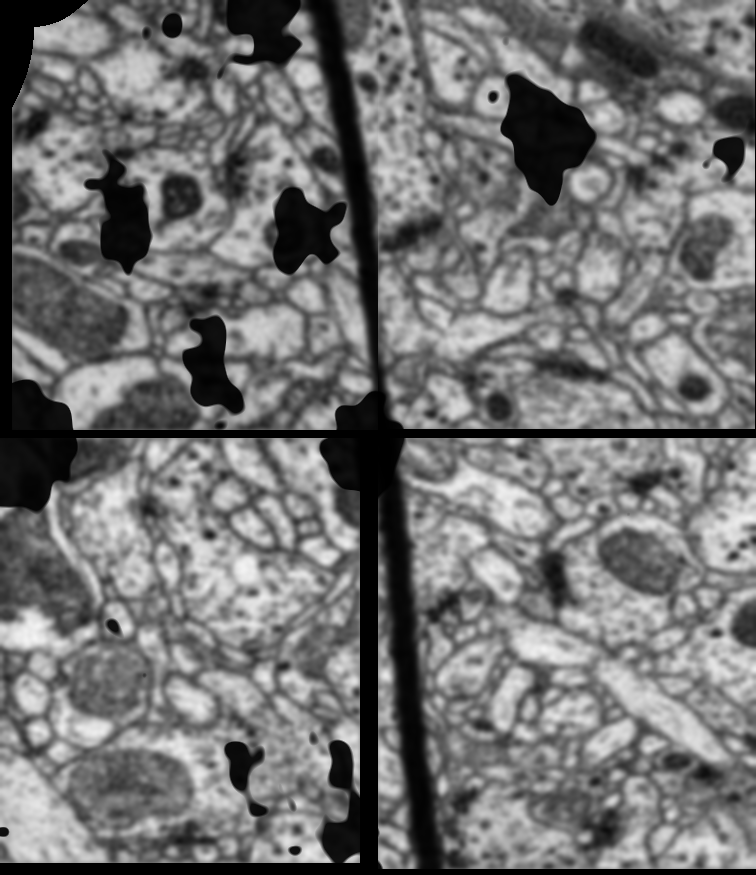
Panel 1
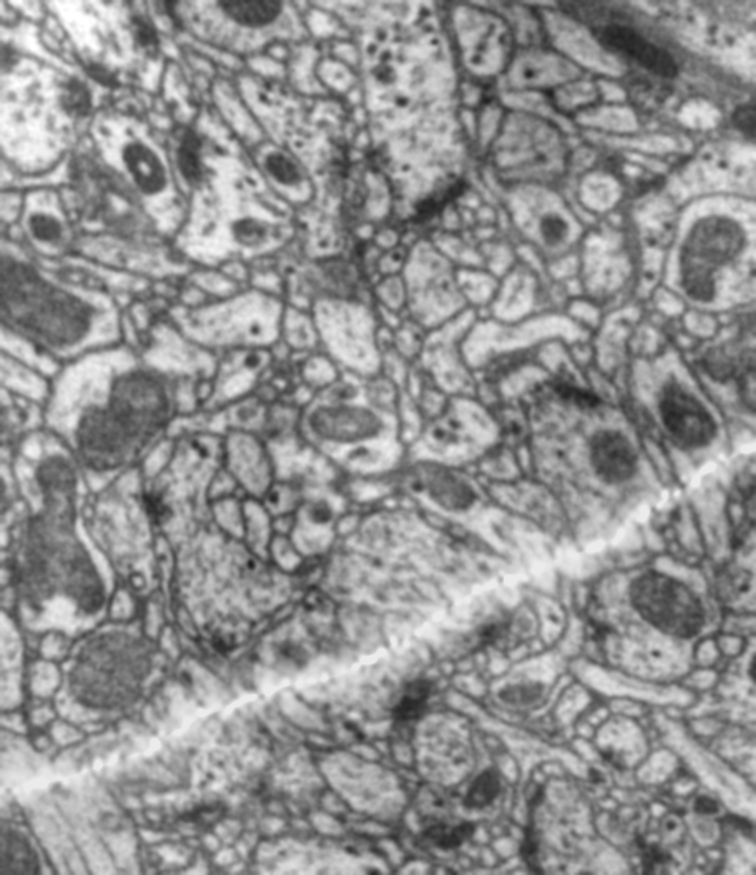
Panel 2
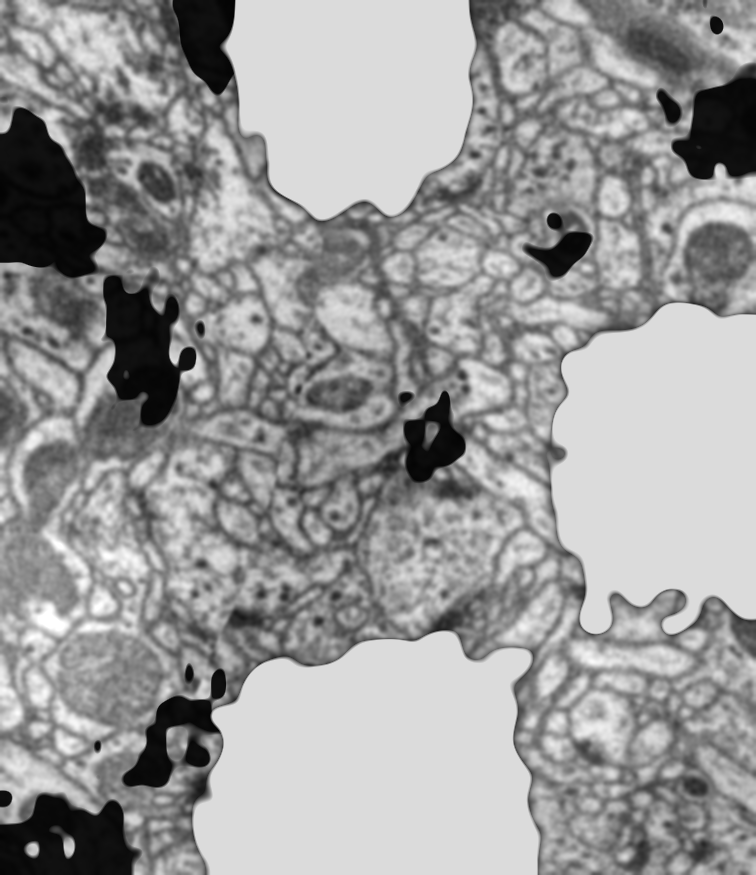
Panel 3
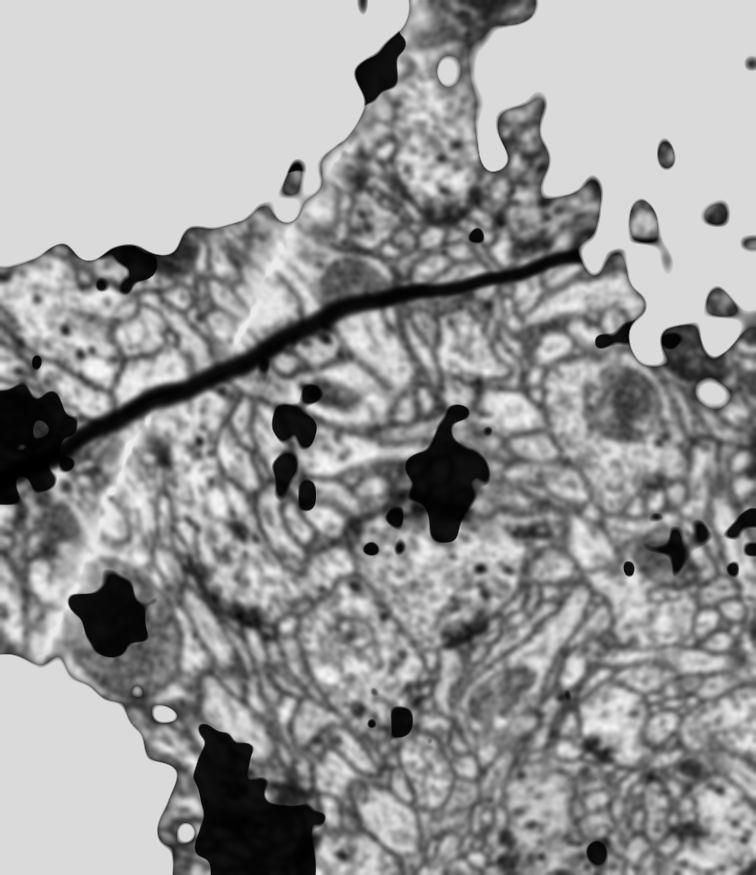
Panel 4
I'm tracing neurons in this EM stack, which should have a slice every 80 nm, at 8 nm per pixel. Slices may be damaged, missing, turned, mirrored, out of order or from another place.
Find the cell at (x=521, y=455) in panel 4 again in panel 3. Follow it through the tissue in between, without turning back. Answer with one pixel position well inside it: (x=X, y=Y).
(x=509, y=419)

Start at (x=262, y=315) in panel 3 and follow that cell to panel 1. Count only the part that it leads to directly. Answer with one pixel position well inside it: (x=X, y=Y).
(x=275, y=332)

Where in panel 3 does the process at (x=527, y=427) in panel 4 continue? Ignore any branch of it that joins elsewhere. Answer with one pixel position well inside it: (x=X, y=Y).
(x=476, y=385)

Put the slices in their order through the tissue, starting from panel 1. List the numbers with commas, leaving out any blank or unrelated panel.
1, 2, 3, 4

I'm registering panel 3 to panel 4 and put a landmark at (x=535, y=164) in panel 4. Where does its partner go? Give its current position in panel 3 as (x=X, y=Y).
(x=534, y=157)

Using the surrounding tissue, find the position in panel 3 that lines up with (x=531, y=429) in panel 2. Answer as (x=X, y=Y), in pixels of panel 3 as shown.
(x=528, y=382)

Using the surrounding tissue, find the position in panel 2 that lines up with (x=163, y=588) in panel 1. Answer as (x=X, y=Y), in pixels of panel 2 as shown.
(x=160, y=582)

